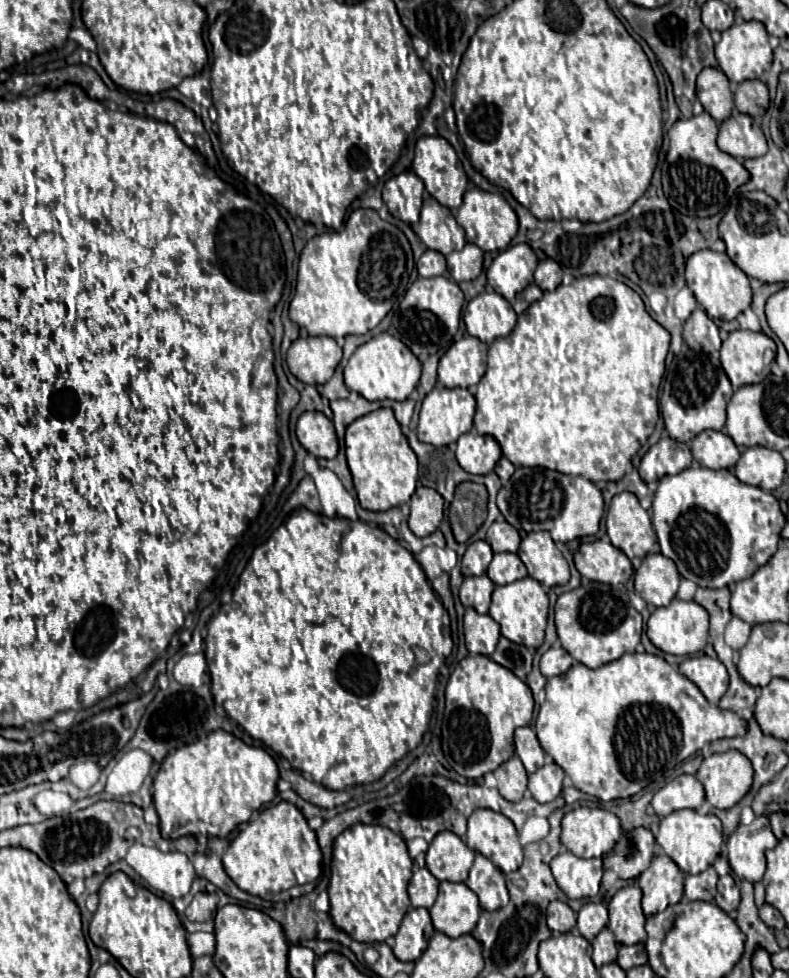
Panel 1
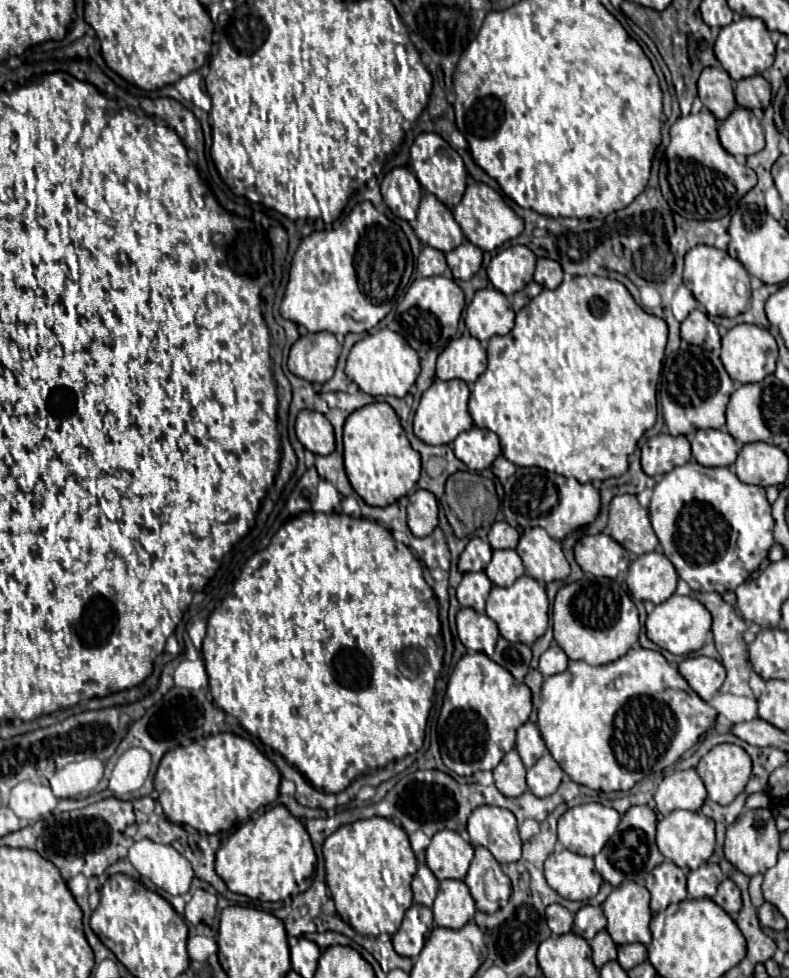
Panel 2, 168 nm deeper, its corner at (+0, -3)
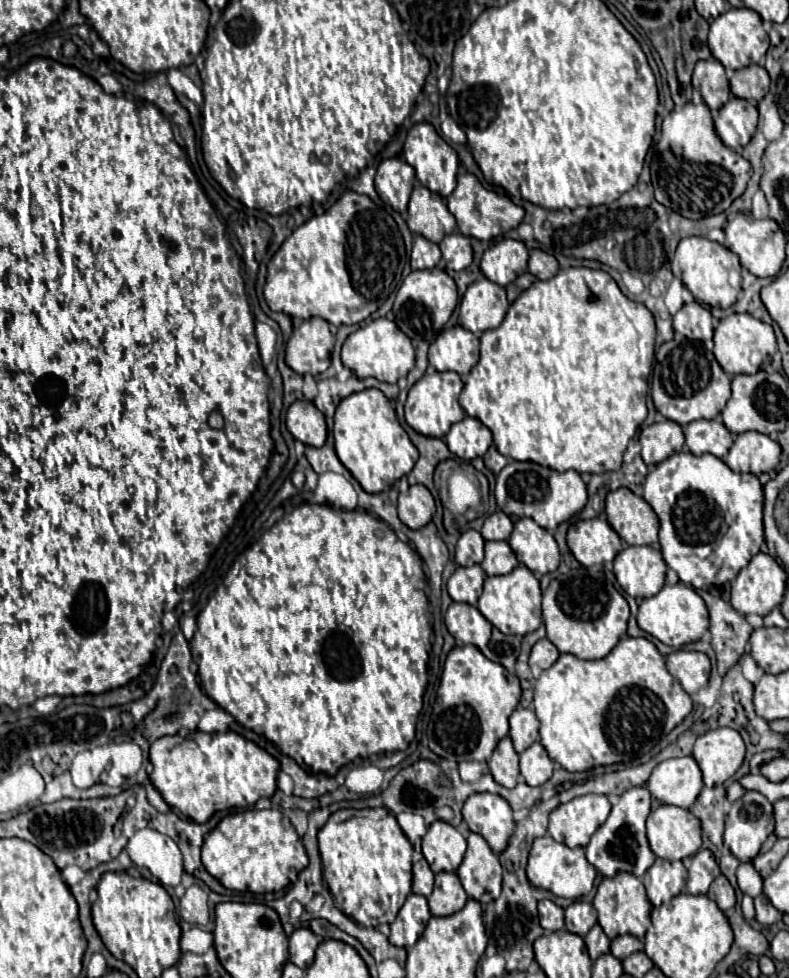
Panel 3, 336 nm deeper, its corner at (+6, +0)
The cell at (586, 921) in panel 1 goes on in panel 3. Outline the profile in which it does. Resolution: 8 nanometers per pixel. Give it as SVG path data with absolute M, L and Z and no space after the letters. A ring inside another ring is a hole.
M573 902L565 910L565 928L573 934L585 936L595 924L597 924L597 910L593 908L593 904Z

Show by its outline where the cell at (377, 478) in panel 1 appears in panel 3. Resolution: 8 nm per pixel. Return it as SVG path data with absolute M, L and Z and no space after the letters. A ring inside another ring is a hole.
M375 388L351 394L351 398L345 398L337 406L333 438L339 460L369 494L391 488L399 478L407 476L417 462L417 448L397 422L391 402L381 390Z

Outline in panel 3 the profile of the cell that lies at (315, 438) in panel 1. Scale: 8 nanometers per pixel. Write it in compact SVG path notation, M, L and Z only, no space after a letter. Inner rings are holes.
M297 400L287 410L287 430L293 434L295 440L303 442L305 446L321 448L327 438L327 426L323 414L315 408L309 400Z

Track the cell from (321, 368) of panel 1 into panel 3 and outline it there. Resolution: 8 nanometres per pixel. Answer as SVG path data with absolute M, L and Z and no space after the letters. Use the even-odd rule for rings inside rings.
M309 318L297 326L287 340L285 362L297 374L317 376L331 364L331 350L335 336L323 318Z

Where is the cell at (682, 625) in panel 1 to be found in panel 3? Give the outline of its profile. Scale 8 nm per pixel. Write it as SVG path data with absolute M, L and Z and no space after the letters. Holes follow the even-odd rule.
M665 584L657 596L645 598L641 602L637 622L641 630L655 636L663 644L681 648L685 644L697 642L705 634L705 630L709 628L709 614L707 614L707 606L703 598L691 586L685 586L685 584L667 586Z

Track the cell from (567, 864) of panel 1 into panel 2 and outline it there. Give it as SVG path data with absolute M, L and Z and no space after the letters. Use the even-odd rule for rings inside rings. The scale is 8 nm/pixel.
M567 849L551 853L545 859L545 879L551 889L569 901L593 899L603 883L591 857L583 857Z

